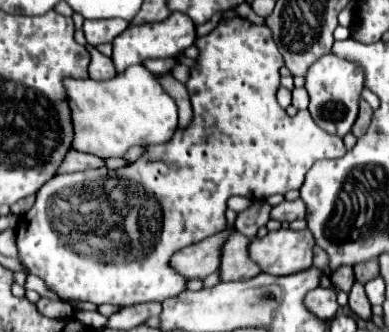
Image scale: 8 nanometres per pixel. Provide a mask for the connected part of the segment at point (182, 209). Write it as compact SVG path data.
M231 17L223 19L209 35L197 37L195 45L199 57L189 69L185 83L193 109L193 119L187 127L177 127L165 145L147 145L145 153L123 169L99 167L53 177L39 189L35 205L19 219L17 247L21 261L29 273L41 277L63 299L91 301L97 305L135 305L175 297L185 289L187 279L169 267L171 255L221 233L225 229L229 197L267 199L275 193L285 195L289 189L303 185L305 173L317 159L345 155L343 139L319 129L309 111L299 111L289 117L279 107L275 93L279 89L279 69L285 61L269 27L259 27L243 17Z

